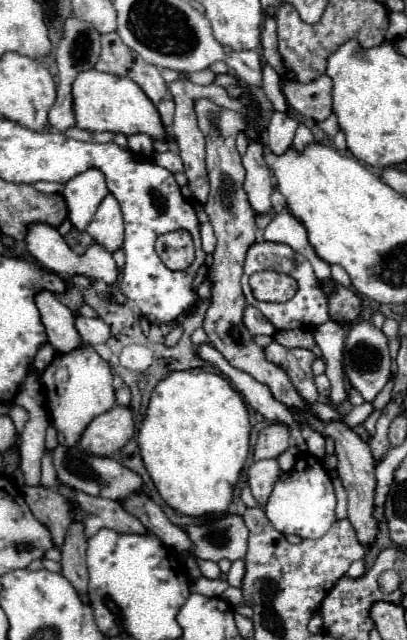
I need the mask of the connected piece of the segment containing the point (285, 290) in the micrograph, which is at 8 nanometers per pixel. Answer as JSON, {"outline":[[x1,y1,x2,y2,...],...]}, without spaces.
{"outline":[[272,270,254,272,250,276,250,286,254,296,264,302,286,302,298,292,298,282,292,276]]}

